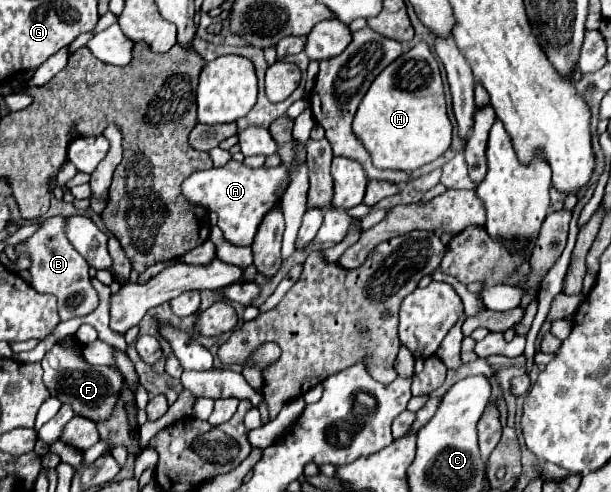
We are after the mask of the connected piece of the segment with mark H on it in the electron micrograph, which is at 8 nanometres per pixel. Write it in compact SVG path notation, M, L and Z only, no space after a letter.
M417 43L413 49L397 57L391 65L387 65L371 83L369 91L365 93L355 121L353 121L353 133L363 143L363 147L369 151L371 161L377 169L389 169L389 167L403 167L395 171L415 171L423 167L425 163L435 161L439 155L443 155L451 145L451 133L453 125L447 117L447 103L443 93L443 81L439 73L439 63L435 55L431 53L427 43Z

